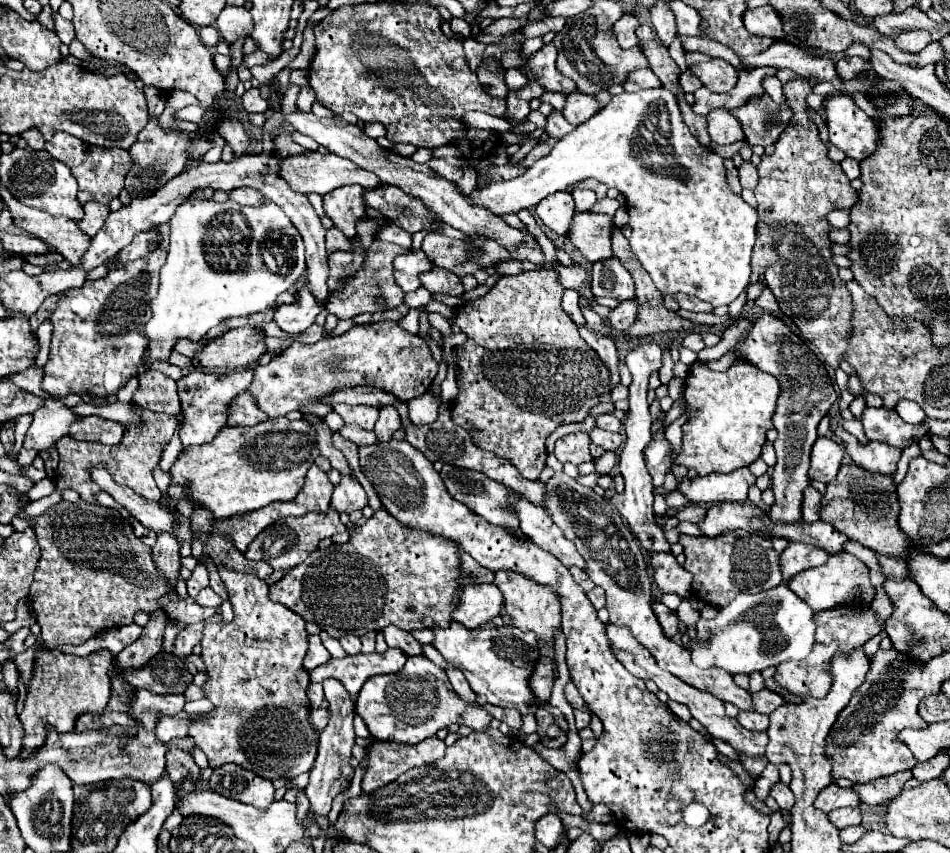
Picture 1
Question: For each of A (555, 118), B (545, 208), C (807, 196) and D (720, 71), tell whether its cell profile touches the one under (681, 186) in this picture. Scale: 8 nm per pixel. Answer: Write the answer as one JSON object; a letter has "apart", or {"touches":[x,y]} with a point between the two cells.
{"A":{"touches":[567,134]},"B":{"touches":[548,194]},"C":{"touches":[755,239]},"D":"apart"}

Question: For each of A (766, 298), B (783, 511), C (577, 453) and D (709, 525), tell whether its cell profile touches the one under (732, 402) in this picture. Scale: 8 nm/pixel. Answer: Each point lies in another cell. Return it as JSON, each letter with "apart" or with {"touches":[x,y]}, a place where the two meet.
{"A":"apart","B":{"touches":[772,376]},"C":"apart","D":"apart"}

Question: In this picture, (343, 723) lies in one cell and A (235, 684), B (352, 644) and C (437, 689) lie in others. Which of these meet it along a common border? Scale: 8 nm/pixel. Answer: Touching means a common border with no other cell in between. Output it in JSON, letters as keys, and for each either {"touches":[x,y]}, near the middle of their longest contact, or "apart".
{"A":{"touches":[316,752]},"B":"apart","C":{"touches":[354,706]}}

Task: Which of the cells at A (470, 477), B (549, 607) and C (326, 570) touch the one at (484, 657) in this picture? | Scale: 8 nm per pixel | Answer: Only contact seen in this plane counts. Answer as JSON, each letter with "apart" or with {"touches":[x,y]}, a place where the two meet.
{"A":"apart","B":{"touches":[528,630]},"C":{"touches":[434,623]}}

